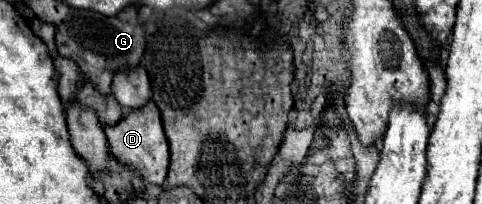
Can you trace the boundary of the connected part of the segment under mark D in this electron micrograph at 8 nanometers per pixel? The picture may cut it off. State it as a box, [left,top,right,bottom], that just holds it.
[106,100,170,184]

